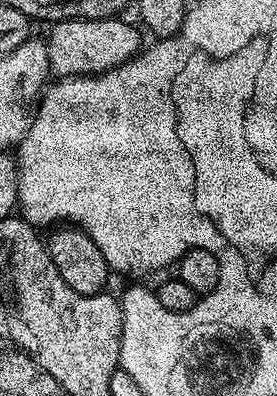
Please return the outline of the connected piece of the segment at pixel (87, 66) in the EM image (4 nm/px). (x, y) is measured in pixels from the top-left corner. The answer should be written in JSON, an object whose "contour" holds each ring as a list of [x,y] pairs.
{"contour":[[[72,17],[55,21],[49,26],[50,34],[44,37],[48,51],[50,73],[55,78],[88,77],[131,61],[143,48],[144,40],[138,34],[137,24],[129,25],[118,17],[102,17],[93,21],[87,17]]]}

